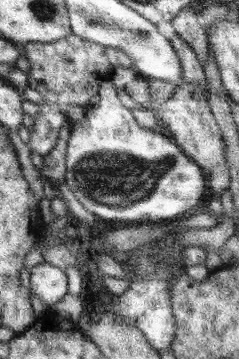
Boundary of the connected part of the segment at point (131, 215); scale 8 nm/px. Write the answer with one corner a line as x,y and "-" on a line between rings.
110,79
104,80
99,87
99,92
97,93
100,98
100,102
94,106
88,106
85,109
85,116
82,120
78,120
73,124
73,128
69,137
68,147
66,150
66,171
65,171
65,181
69,185
70,189
73,191
75,197
80,203
94,215
98,215
99,218
106,221
114,222
124,222
127,224
135,225
140,224
150,224
150,225
160,225
167,223
168,220
176,220
180,217
183,217
188,209
192,209
200,203
204,191
206,191
206,177
202,173
202,169
194,163
194,160
188,155
182,155
180,151
180,146
177,143
174,143
170,137
166,137
166,133
154,133
154,129
142,129
138,127
138,123
134,121
130,109
126,108
120,99
118,98
118,88
111,82

